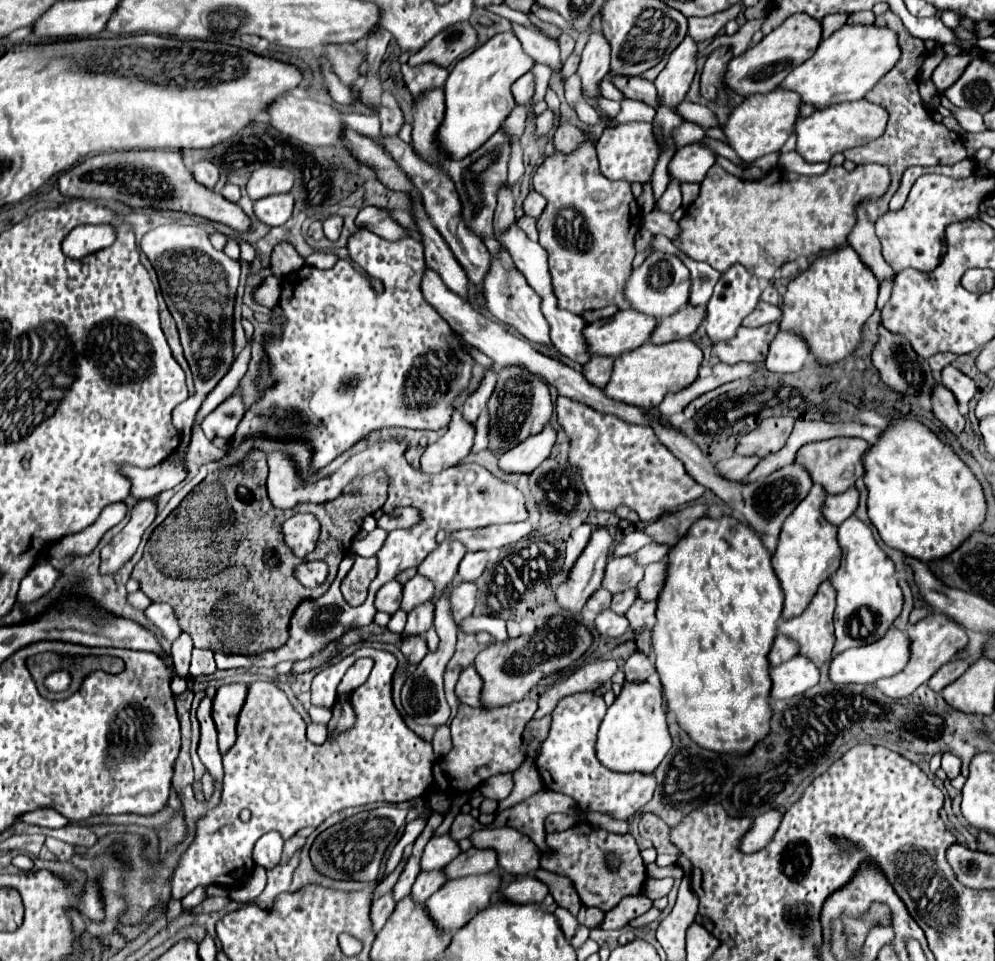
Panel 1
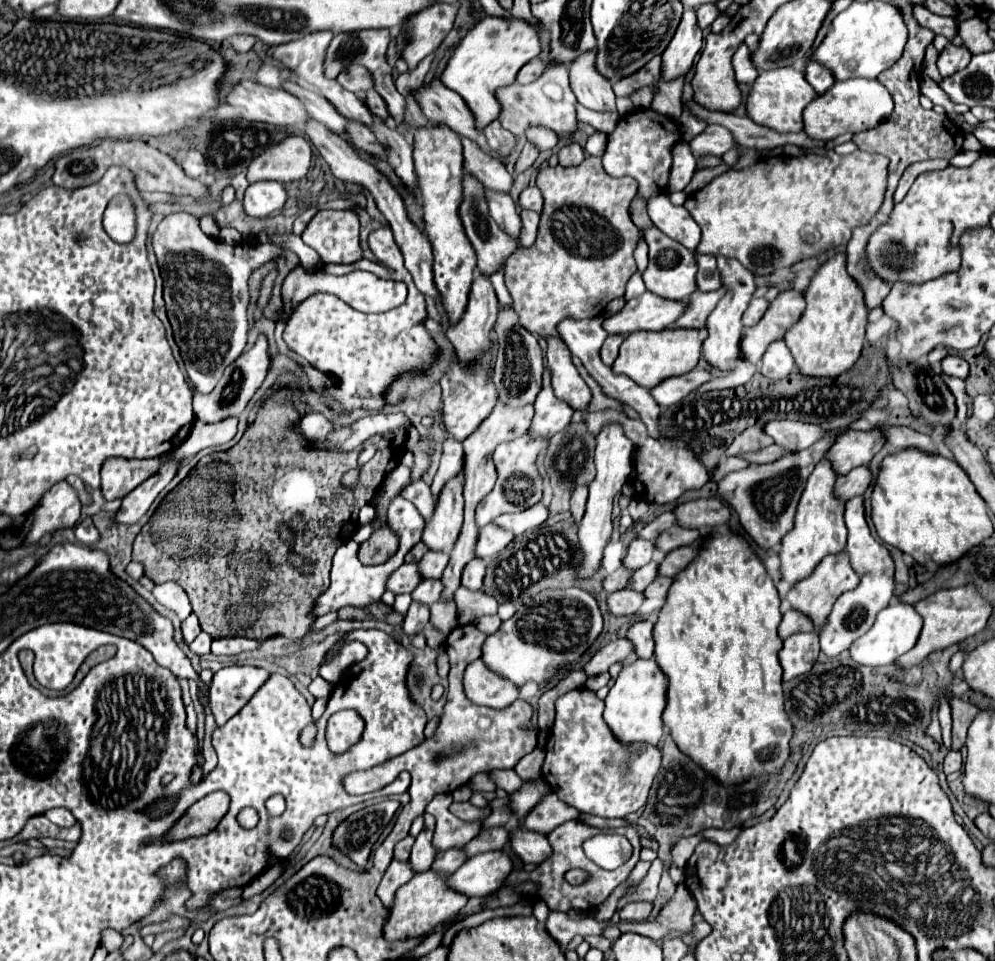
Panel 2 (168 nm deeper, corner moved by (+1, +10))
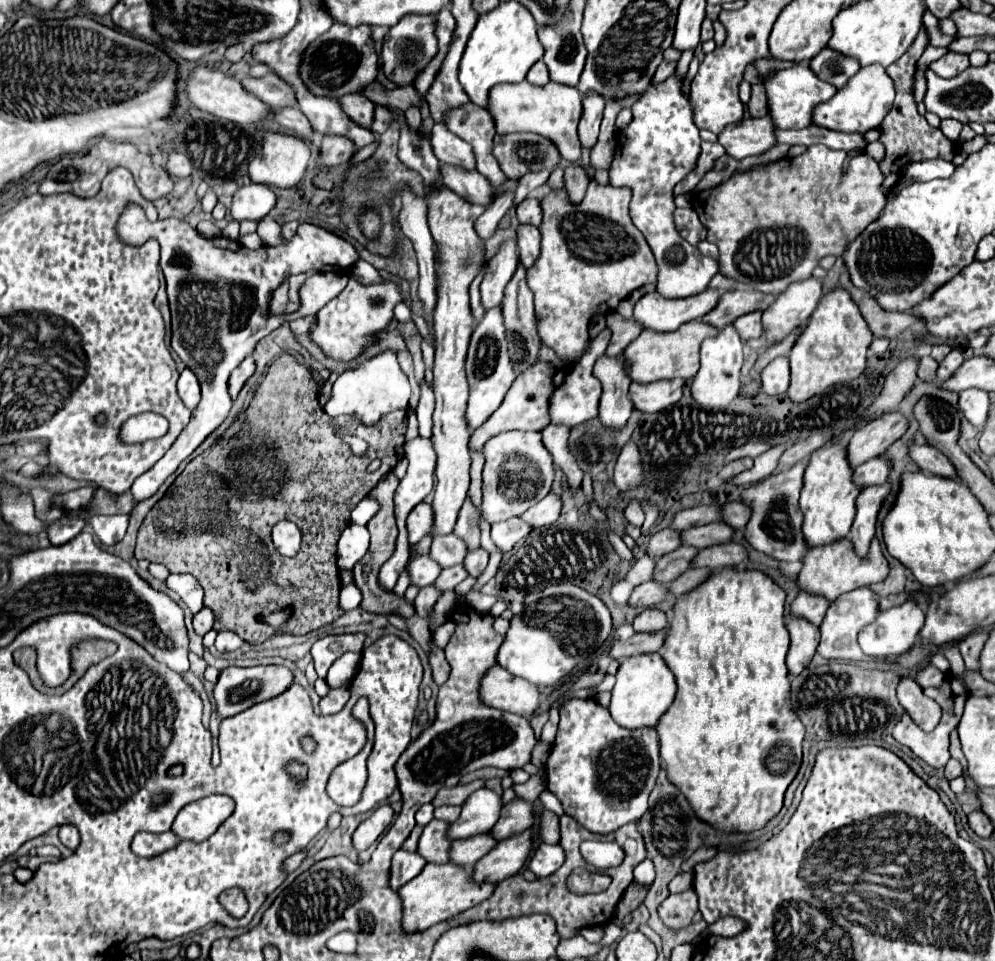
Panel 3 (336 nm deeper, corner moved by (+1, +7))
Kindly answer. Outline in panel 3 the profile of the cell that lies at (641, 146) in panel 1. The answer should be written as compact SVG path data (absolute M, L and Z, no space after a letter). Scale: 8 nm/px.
M673 74L663 84L649 86L631 106L633 122L619 132L619 144L609 166L609 184L629 186L633 190L629 206L631 220L653 250L659 268L657 292L667 298L689 298L707 290L709 280L719 270L715 260L691 248L691 244L675 232L671 220L671 212L675 210L673 188L693 170L701 148L699 128L693 122L689 98L681 92L681 82L683 78Z

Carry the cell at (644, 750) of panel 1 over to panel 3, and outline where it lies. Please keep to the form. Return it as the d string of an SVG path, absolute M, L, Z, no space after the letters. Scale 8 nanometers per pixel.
M647 654L647 656L631 656L621 662L617 670L617 682L613 688L613 698L609 704L609 712L613 720L629 730L637 728L655 728L663 712L671 706L675 698L675 676L663 662L659 654Z

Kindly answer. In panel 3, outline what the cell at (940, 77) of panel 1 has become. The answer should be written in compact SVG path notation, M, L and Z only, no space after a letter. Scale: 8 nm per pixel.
M947 52L945 56L941 56L939 60L929 64L929 68L941 78L953 78L953 76L961 74L967 66L969 66L969 58L965 54L957 54L957 52Z

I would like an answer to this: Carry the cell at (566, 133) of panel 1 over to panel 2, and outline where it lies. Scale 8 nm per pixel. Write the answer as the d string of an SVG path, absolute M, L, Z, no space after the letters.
M569 143L557 153L557 157L559 157L559 165L575 167L575 165L579 165L585 159L585 151L577 143Z

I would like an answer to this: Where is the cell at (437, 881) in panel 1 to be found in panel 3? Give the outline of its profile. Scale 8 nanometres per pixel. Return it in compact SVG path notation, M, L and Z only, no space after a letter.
M471 836L467 840L455 840L451 844L451 850L449 850L449 860L457 866L473 866L479 858L483 858L497 842L491 840L491 836Z

